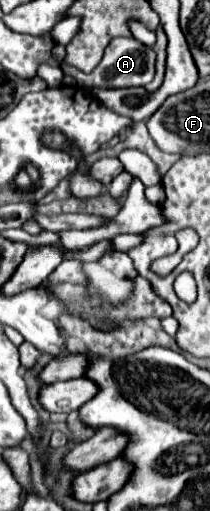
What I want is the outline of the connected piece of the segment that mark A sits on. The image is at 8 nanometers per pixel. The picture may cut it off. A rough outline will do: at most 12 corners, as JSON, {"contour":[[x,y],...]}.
{"contour":[[113,38],[87,88],[145,86],[155,52],[135,38]]}

